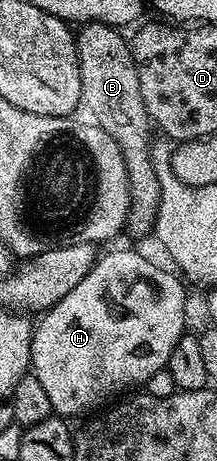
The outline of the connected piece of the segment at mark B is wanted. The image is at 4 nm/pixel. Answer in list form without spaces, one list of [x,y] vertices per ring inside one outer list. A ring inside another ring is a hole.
[[[86,23],[76,32],[81,103],[93,111],[92,122],[103,128],[119,145],[129,174],[129,212],[125,226],[128,234],[141,239],[152,232],[159,213],[159,177],[155,159],[149,156],[151,120],[143,105],[139,73],[133,60],[130,40],[120,30],[106,23]]]

